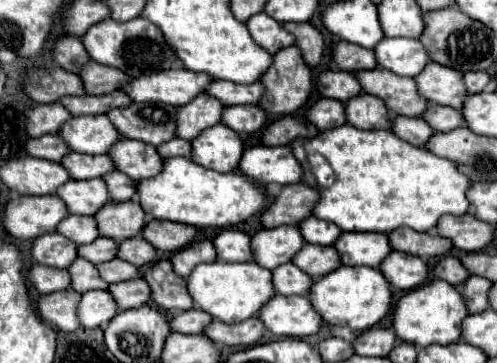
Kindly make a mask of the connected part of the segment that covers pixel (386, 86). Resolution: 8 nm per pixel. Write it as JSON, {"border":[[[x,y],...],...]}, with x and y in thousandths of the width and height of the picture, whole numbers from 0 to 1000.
{"border":[[[755,185],[746,196],[718,196],[714,218],[722,218],[730,256],[771,273],[779,300],[799,317],[843,322],[863,289],[859,273],[839,256],[839,234],[827,212],[803,212]]]}

